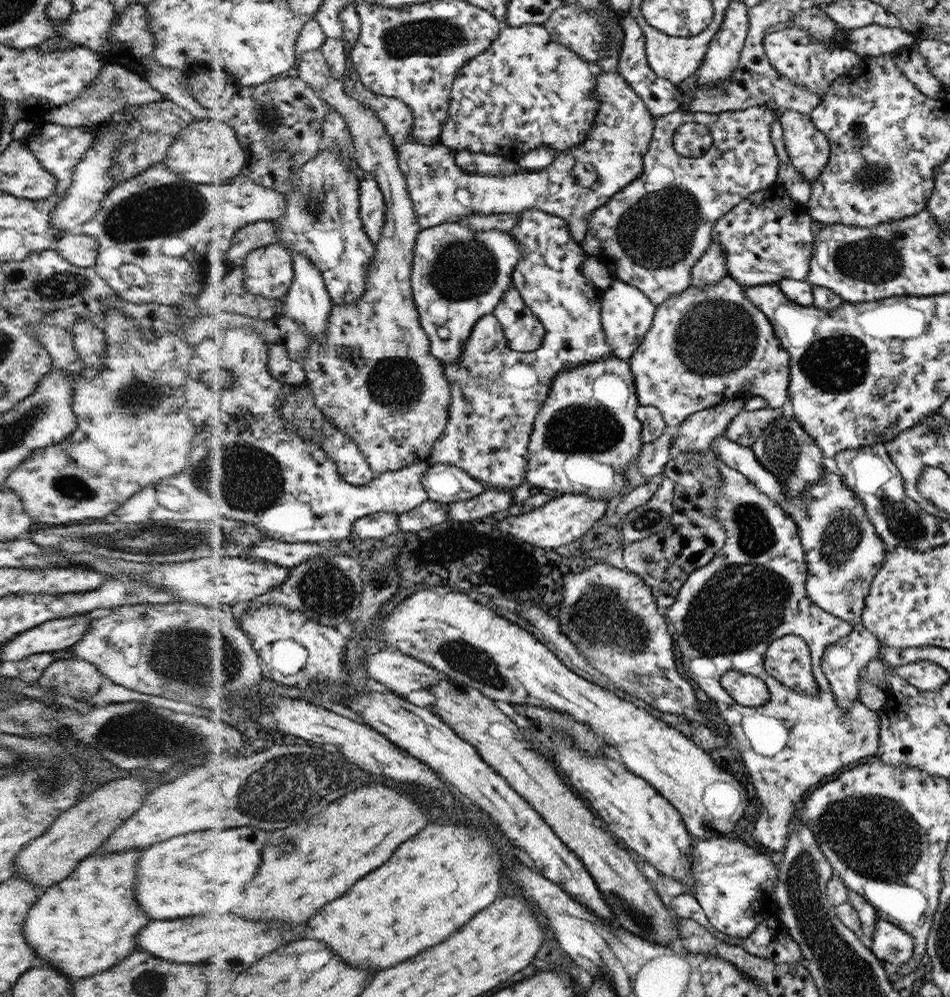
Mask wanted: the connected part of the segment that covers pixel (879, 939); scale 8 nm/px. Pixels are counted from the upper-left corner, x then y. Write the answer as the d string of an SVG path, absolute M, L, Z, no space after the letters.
M878 919L872 935L871 951L890 966L904 964L913 956L914 938L902 928Z

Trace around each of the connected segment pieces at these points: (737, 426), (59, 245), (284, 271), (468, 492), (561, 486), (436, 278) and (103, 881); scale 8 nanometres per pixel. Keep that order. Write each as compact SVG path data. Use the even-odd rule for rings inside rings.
M769 406L750 412L742 409L728 423L725 436L732 442L752 447L756 439L762 435L763 429L784 414L782 409L772 409Z
M79 230L60 236L54 248L74 266L88 268L95 266L99 244L93 236Z
M280 243L256 249L248 255L246 286L252 295L286 300L296 278L294 253Z
M442 463L434 465L426 472L423 483L432 501L449 505L478 497L487 489L486 484L460 469L460 466Z
M606 358L560 369L552 379L549 397L536 415L526 480L535 490L549 488L618 505L620 492L626 486L624 472L644 446L642 423L635 414L638 408L639 397L628 360Z
M460 223L423 229L416 245L412 283L423 328L431 338L432 355L446 366L460 365L476 324L487 314L495 313L508 286L513 284L511 274L520 258L520 245L508 231L476 230ZM442 328L450 330L450 338L442 338Z
M140 849L92 854L62 882L44 890L24 921L24 938L34 954L62 972L80 980L104 972L136 950L136 934L146 926L148 916L136 906L136 868Z

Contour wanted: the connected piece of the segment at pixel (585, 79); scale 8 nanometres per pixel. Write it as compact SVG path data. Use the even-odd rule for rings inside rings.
M544 25L503 26L490 48L463 66L455 82L450 118L440 140L456 151L500 155L511 160L542 145L550 145L560 154L582 143L592 130L600 108L600 97L595 94L596 79L602 72L595 63L586 61L564 43L556 42Z

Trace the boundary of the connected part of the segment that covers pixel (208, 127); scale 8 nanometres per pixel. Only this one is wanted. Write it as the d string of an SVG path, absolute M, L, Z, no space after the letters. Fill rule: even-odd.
M224 119L194 120L176 136L163 163L183 179L198 184L227 185L244 174L250 158L238 131Z

